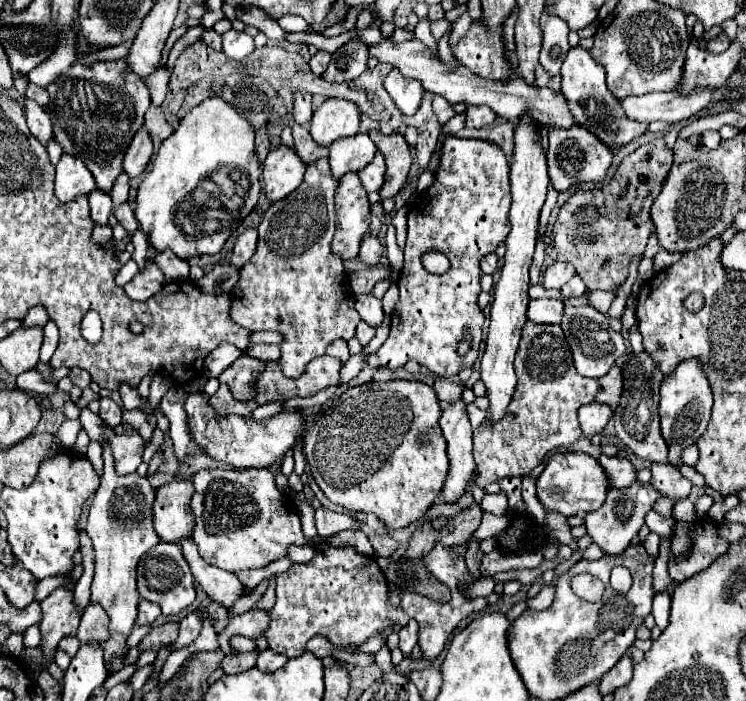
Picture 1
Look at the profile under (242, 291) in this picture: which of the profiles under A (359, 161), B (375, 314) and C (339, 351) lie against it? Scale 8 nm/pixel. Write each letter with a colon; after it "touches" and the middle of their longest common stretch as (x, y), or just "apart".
A: touches (330, 169)
B: touches (356, 308)
C: touches (333, 341)

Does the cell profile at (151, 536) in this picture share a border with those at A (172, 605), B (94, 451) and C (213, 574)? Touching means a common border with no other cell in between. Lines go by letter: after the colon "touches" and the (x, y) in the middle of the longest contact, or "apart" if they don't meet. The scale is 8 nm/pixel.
A: touches (137, 567)
B: touches (102, 459)
C: apart

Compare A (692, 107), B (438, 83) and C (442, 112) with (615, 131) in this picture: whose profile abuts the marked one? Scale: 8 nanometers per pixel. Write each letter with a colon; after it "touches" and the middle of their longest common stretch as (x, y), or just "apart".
A: touches (629, 116)
B: touches (568, 106)
C: apart

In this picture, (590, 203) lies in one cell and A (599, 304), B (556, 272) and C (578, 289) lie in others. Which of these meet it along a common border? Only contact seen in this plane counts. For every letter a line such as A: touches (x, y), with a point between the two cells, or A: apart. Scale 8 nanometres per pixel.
A: touches (601, 290)
B: touches (570, 263)
C: touches (582, 280)

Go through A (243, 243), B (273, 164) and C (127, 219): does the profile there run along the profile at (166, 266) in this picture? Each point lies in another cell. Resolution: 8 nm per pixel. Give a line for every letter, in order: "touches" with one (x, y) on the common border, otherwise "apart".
A: apart
B: apart
C: apart

